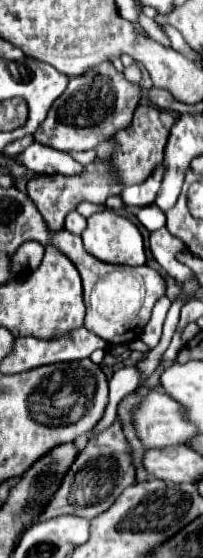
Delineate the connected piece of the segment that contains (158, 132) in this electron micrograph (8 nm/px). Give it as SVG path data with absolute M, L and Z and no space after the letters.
M142 103L136 109L136 117L132 117L132 129L122 129L112 135L114 153L110 161L100 161L98 157L84 167L80 175L36 175L28 181L28 197L38 207L40 215L48 223L52 231L60 231L64 227L64 217L76 209L82 201L104 203L110 195L120 195L124 187L136 185L148 179L148 173L156 169L156 165L164 157L164 145L168 141L168 133L172 129L172 121L176 121L168 111L156 109L150 103Z

